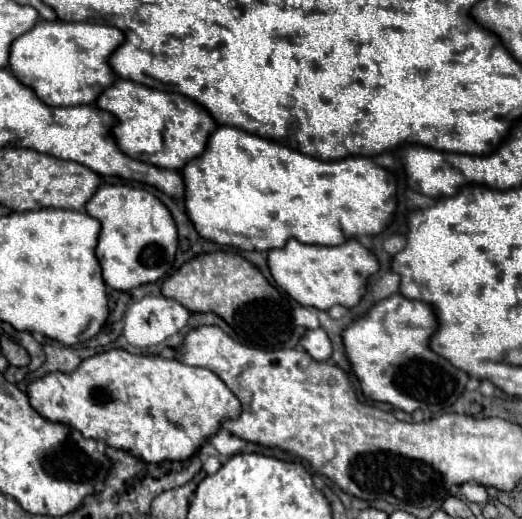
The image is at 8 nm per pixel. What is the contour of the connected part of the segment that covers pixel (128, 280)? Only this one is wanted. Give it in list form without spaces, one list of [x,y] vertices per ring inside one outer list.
[[[101,186],[87,202],[87,214],[101,222],[97,260],[109,288],[131,290],[165,278],[177,252],[177,226],[167,206],[151,192],[133,186]]]

